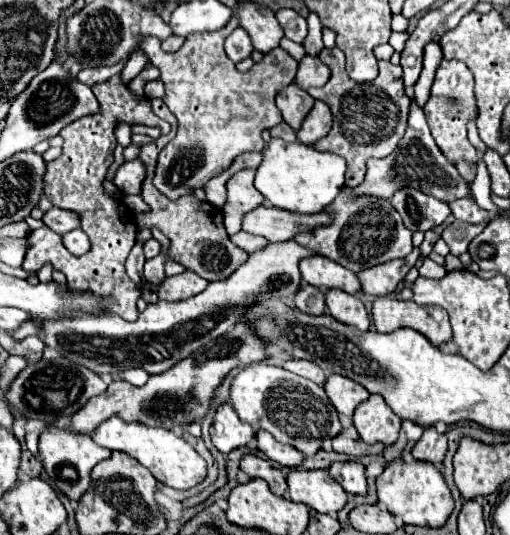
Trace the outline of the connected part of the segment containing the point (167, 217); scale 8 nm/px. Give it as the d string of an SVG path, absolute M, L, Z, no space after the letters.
M154 98L150 100L154 114L160 116L162 120L168 120L172 126L172 132L166 136L160 136L158 140L154 140L154 144L142 146L140 152L140 160L146 164L146 180L142 186L142 198L144 202L150 206L148 214L138 214L136 222L140 228L150 228L156 226L168 240L170 240L170 248L168 248L168 256L182 264L186 270L196 272L198 276L206 278L206 280L220 280L220 278L228 278L238 266L241 266L248 260L248 253L238 248L226 234L224 226L222 226L222 212L220 208L212 206L210 202L200 202L196 200L192 194L180 198L180 200L168 200L164 194L160 194L156 190L156 186L152 184L152 176L156 170L156 160L158 160L158 152L172 140L174 132L176 132L176 118L174 114L166 108L166 104L162 102L162 98Z

